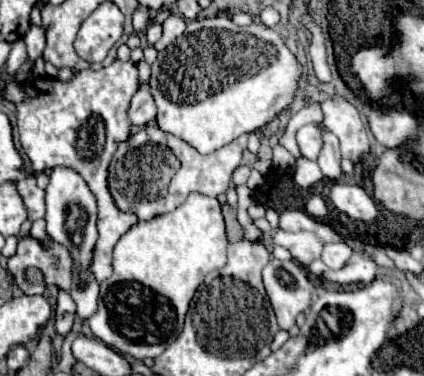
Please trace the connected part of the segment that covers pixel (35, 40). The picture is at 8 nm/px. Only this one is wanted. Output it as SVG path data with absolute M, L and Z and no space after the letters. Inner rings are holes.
M31 26L29 32L25 34L25 44L29 50L29 58L31 62L43 54L43 46L45 46L45 34L43 34L43 26Z

